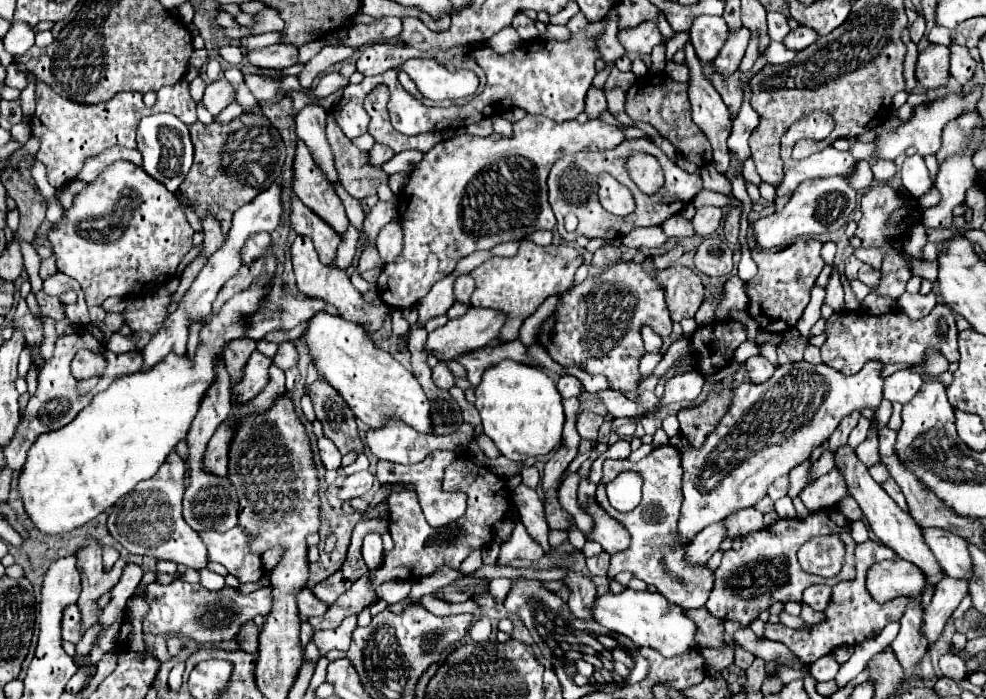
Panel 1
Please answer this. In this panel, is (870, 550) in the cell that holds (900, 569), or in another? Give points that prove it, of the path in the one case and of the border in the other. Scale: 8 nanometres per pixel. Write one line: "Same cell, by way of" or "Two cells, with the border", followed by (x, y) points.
Two cells, with the border (897, 557), (895, 560), (887, 559), (870, 566), (866, 574), (866, 588), (870, 596), (879, 603), (890, 601), (900, 596), (907, 597)

